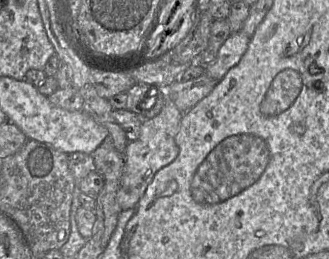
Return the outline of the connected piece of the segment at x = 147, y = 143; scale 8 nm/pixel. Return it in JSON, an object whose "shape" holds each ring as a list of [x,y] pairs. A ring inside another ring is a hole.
{"shape":[[[165,92],[165,103],[157,116],[142,120],[139,138],[128,142],[124,151],[125,166],[117,192],[117,202],[121,210],[135,209],[156,172],[170,164],[179,154],[175,136],[179,131],[182,116]]]}

